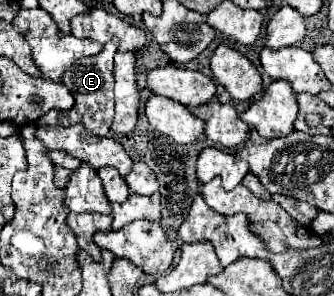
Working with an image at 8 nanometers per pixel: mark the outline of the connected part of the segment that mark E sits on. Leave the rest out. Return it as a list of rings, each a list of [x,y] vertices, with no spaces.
[[[112,38],[110,42],[104,44],[102,52],[96,56],[80,58],[74,62],[66,74],[62,74],[62,84],[72,92],[74,96],[74,106],[70,110],[50,110],[46,112],[36,124],[38,126],[52,126],[52,124],[62,124],[62,126],[72,126],[72,124],[84,124],[84,128],[94,134],[94,136],[106,136],[110,132],[110,124],[114,118],[114,76],[112,76],[112,58],[118,50],[118,38]]]

